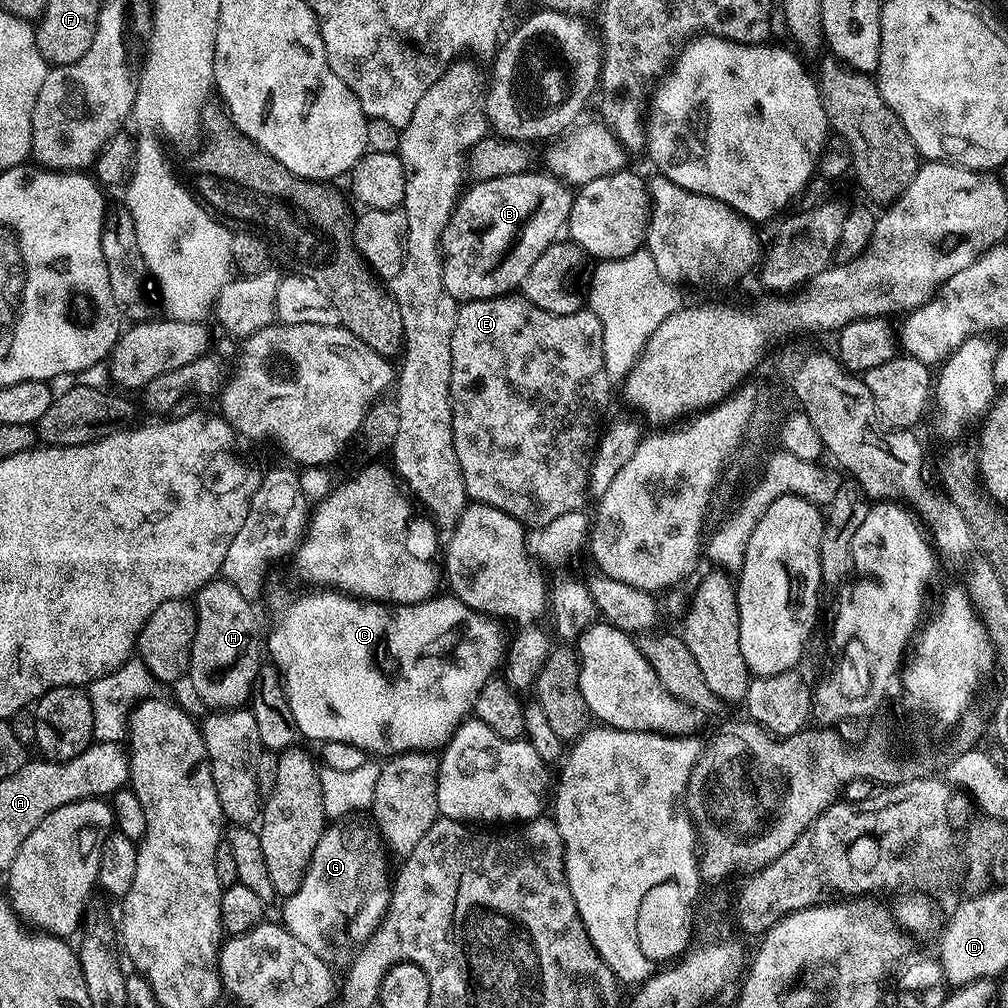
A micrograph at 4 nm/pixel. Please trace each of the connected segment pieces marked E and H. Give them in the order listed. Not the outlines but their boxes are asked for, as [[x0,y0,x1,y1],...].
[[450,294,613,530],[187,580,262,710]]

